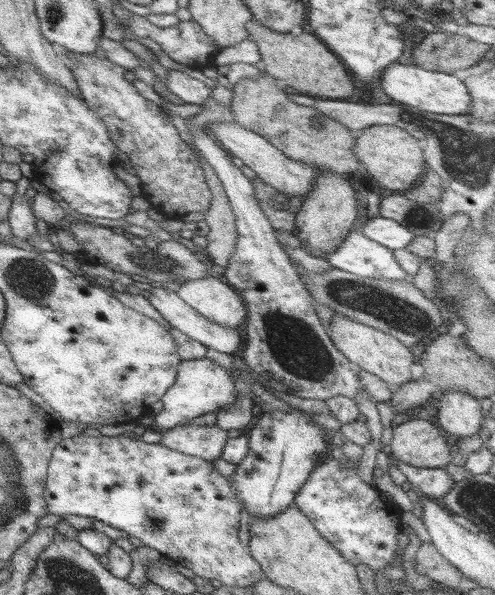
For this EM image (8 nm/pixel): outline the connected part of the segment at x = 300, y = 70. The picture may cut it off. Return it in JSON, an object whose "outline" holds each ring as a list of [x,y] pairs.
{"outline":[[[254,18],[246,28],[249,39],[259,48],[262,61],[260,68],[271,78],[285,81],[287,87],[299,91],[301,95],[325,100],[347,100],[355,95],[355,85],[343,62],[314,34],[295,31],[275,33]]]}

